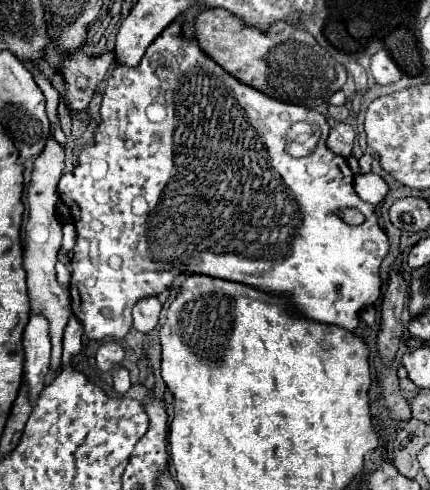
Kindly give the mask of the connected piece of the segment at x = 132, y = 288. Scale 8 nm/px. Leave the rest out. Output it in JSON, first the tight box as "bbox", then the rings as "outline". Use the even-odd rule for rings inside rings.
{"bbox":[58,20,390,340],"outline":[[[174,20],[148,46],[140,66],[126,68],[120,64],[112,70],[100,106],[100,118],[94,130],[94,146],[80,152],[76,168],[64,174],[58,184],[58,194],[70,208],[76,226],[70,280],[72,312],[90,340],[122,340],[132,328],[134,304],[170,288],[172,276],[175,288],[181,287],[185,274],[208,274],[212,278],[240,282],[284,298],[298,316],[342,326],[350,332],[358,328],[362,306],[374,304],[380,296],[382,280],[378,268],[390,244],[378,226],[376,208],[360,200],[354,192],[354,174],[346,158],[326,148],[330,126],[320,112],[274,100],[252,86],[240,84],[210,60],[196,40],[184,38],[180,20]],[[154,54],[156,70],[162,64],[159,78],[152,68]],[[174,96],[180,96],[180,126],[176,124]],[[155,102],[166,106],[168,111],[146,111]],[[300,120],[320,124],[322,136],[316,152],[306,158],[292,158],[286,152],[286,134],[292,122]],[[178,132],[180,152],[176,152],[174,142]],[[136,196],[148,202],[148,210],[142,216],[136,216],[130,206]],[[346,204],[366,216],[362,226],[348,226],[334,214],[336,208]],[[94,222],[100,222],[100,230],[94,230]]]}

